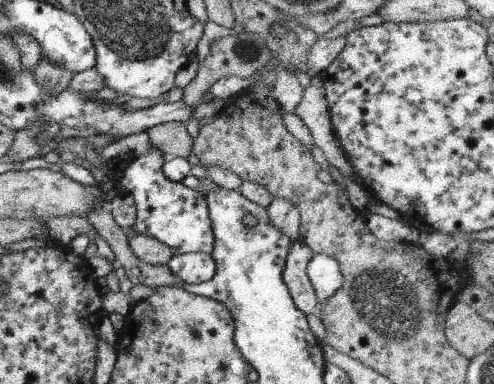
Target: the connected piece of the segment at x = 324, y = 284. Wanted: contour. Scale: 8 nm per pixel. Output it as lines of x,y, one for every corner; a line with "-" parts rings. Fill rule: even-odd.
313,252
306,267
306,274
313,288
318,303
317,307
323,307
343,285
338,263
324,253

